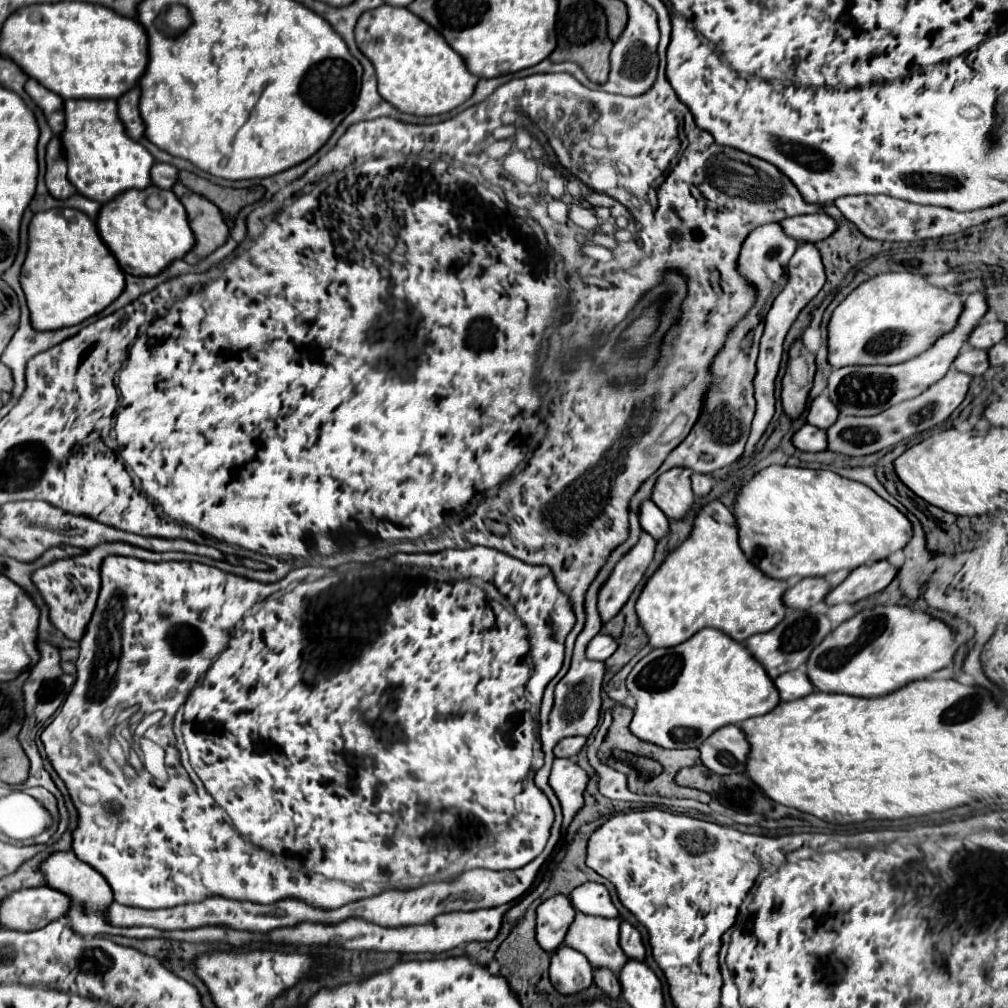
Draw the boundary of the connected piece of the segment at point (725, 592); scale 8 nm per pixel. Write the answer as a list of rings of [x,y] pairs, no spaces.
[[[715,499],[703,505],[703,509],[695,517],[691,535],[675,551],[671,551],[661,563],[661,567],[647,579],[635,609],[651,647],[675,647],[687,641],[703,627],[719,629],[735,641],[743,643],[751,635],[771,631],[773,627],[777,627],[777,623],[781,623],[787,611],[783,603],[785,589],[785,581],[765,577],[753,563],[747,561],[737,543],[737,525],[733,513],[721,501]]]

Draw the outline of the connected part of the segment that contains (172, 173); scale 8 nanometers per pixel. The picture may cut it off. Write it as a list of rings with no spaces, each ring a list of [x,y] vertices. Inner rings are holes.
[[[155,163],[151,167],[151,181],[159,189],[171,189],[177,183],[177,169],[169,163]]]

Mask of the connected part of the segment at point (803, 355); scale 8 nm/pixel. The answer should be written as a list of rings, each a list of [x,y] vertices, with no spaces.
[[[795,339],[795,343],[789,349],[789,361],[787,371],[783,377],[783,409],[789,417],[797,417],[803,413],[807,395],[813,387],[813,375],[815,375],[815,355],[803,345],[803,339]]]

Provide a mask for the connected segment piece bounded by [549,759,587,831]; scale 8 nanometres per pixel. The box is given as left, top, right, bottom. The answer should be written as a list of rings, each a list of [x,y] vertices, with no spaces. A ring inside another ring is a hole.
[[[555,759],[549,785],[553,787],[563,807],[563,831],[569,827],[575,813],[583,807],[583,791],[587,787],[587,773],[571,759]]]

